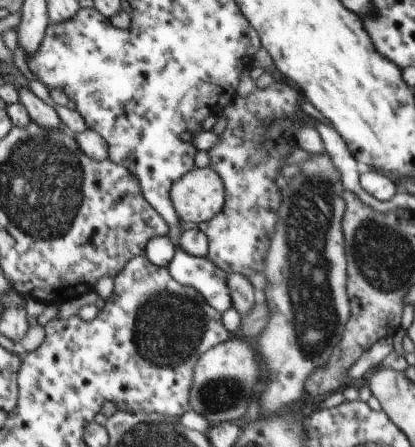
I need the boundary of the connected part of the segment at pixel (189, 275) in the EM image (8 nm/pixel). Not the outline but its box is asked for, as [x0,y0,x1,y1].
[168,247,233,313]

